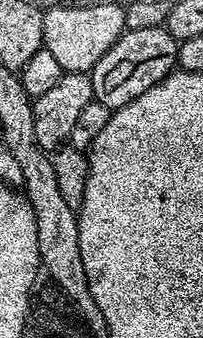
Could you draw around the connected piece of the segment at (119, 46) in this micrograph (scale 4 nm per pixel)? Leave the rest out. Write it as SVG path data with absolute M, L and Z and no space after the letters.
M166 26L124 30L123 36L112 45L109 53L105 53L105 57L101 57L101 61L97 61L97 65L89 72L95 94L94 102L112 109L129 105L141 97L141 93L153 89L153 85L176 70L175 58L178 52L179 43L168 33Z

